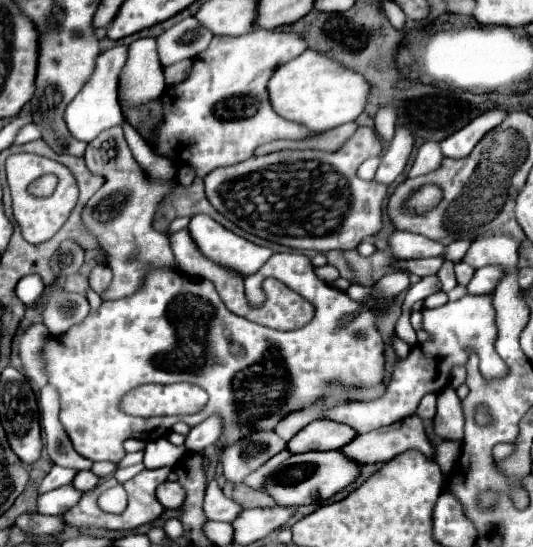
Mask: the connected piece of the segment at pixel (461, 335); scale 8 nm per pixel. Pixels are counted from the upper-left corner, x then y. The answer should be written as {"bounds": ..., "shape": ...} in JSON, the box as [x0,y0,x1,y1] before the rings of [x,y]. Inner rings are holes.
{"bounds":[326,294,508,434],"shape":[[[466,294],[456,302],[448,302],[440,308],[434,310],[422,310],[424,316],[424,330],[432,336],[430,342],[422,342],[416,348],[410,350],[406,360],[400,360],[396,364],[396,372],[386,388],[386,394],[374,402],[346,402],[330,410],[326,418],[344,422],[352,426],[358,434],[376,430],[382,426],[388,426],[390,422],[398,422],[406,418],[406,414],[414,414],[422,396],[428,392],[438,392],[448,386],[450,382],[450,366],[454,364],[464,364],[470,354],[474,352],[479,356],[480,372],[485,378],[501,378],[508,373],[508,367],[503,360],[498,358],[494,350],[494,340],[496,340],[496,312],[492,306],[492,294],[480,294],[472,296]],[[492,344],[492,350],[488,351],[488,356],[483,360],[483,350],[488,350]]]}

